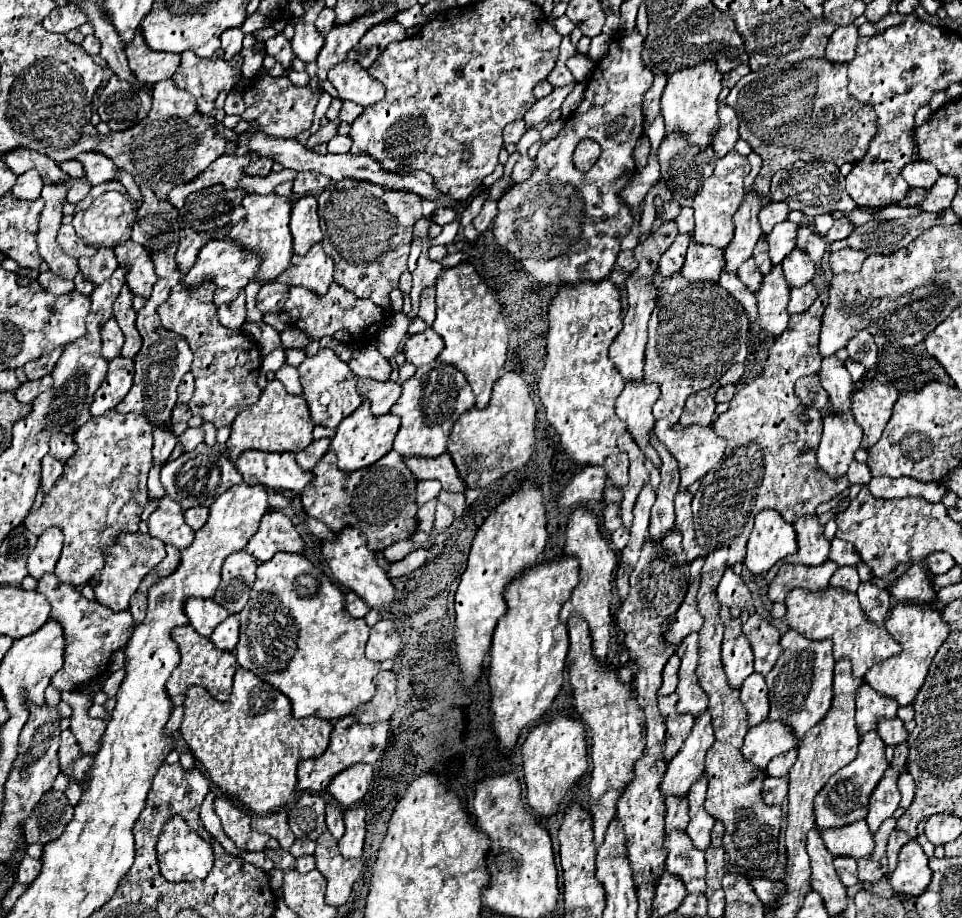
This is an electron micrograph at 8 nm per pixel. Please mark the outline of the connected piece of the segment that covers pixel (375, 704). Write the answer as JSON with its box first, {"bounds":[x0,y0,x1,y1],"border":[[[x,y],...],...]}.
{"bounds":[356,671,396,723],"border":[[[380,671],[374,677],[374,683],[376,695],[356,711],[356,717],[362,723],[388,721],[396,709],[396,675],[392,671]]]}

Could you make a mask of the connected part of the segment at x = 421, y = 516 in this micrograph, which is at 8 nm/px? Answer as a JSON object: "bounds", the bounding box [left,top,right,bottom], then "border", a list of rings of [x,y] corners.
{"bounds":[418,499,438,533],"border":[[[432,499],[432,501],[428,501],[426,505],[422,505],[422,507],[420,507],[420,511],[418,511],[418,529],[426,531],[426,533],[430,533],[430,531],[432,531],[436,503],[438,503],[438,501],[436,501],[436,499]]]}

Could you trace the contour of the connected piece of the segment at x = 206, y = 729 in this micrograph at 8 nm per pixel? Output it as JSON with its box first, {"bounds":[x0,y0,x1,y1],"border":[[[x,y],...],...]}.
{"bounds":[180,669,332,815],"border":[[[238,669],[234,675],[234,687],[228,701],[216,701],[210,697],[206,689],[190,687],[186,691],[184,701],[186,713],[180,727],[180,733],[184,741],[188,743],[194,757],[200,761],[200,765],[206,769],[210,781],[230,799],[240,803],[244,809],[254,811],[258,815],[270,813],[282,805],[288,803],[292,793],[296,791],[296,765],[300,759],[306,757],[320,757],[328,747],[328,737],[332,731],[332,723],[318,719],[318,717],[306,717],[296,719],[290,711],[290,701],[286,695],[282,695],[272,685],[258,679],[248,669]]]}

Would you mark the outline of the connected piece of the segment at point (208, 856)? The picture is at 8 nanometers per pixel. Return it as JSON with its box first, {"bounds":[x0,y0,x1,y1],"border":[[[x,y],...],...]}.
{"bounds":[156,817,214,881],"border":[[[172,817],[166,827],[162,829],[160,841],[156,845],[158,851],[158,863],[160,863],[160,871],[168,881],[194,881],[194,879],[202,879],[210,873],[212,863],[214,863],[214,855],[212,855],[212,847],[210,843],[206,843],[200,835],[194,835],[188,825],[184,823],[182,817]]]}

